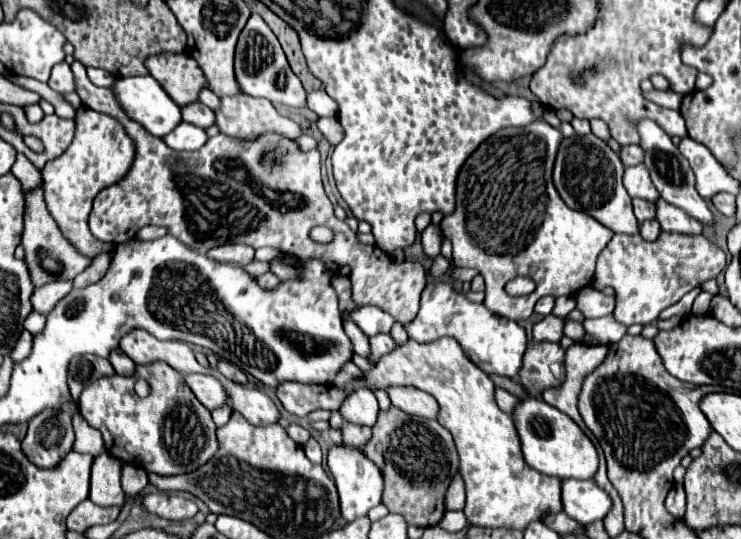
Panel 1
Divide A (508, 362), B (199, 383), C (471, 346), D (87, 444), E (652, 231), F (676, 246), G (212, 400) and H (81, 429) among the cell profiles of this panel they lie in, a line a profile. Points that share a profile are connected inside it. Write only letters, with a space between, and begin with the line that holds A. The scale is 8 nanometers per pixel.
A C
B G
D H
E
F

